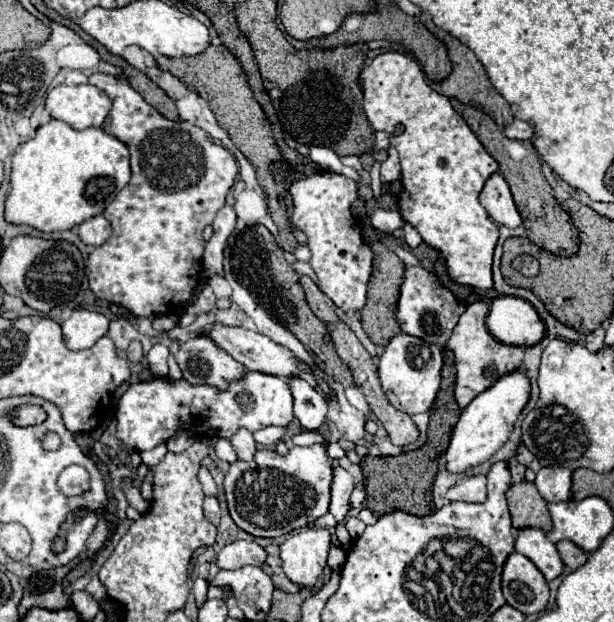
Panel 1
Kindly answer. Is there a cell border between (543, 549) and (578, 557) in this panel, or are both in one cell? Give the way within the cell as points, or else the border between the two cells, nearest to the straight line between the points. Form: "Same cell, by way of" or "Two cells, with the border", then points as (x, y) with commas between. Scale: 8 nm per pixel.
Two cells, with the border (556, 545), (556, 548), (558, 549), (558, 554), (560, 555), (561, 561), (564, 563), (566, 569)

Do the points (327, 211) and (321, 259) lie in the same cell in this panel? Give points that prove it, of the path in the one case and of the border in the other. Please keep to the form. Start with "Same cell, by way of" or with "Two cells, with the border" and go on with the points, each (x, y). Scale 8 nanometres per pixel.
Same cell, by way of (330, 236), (319, 240)

